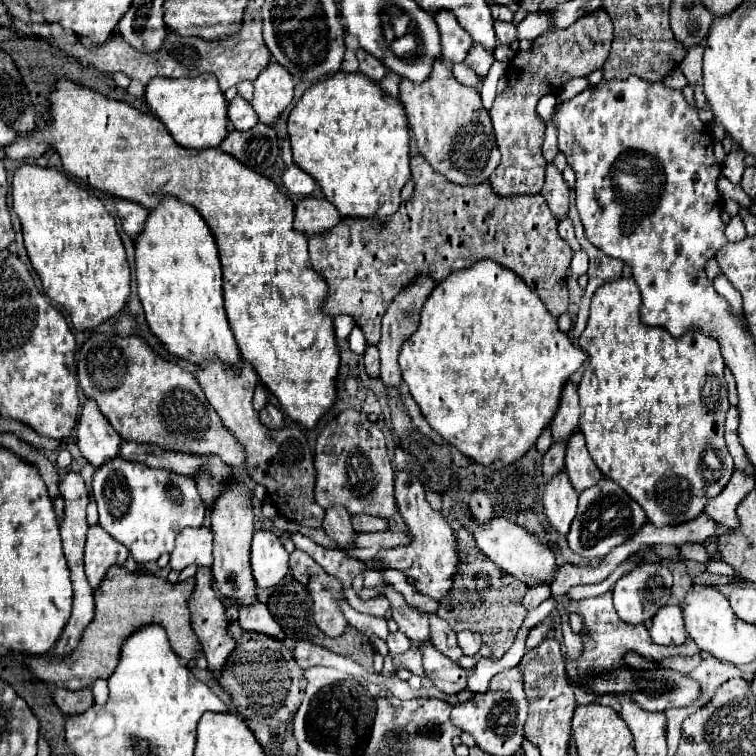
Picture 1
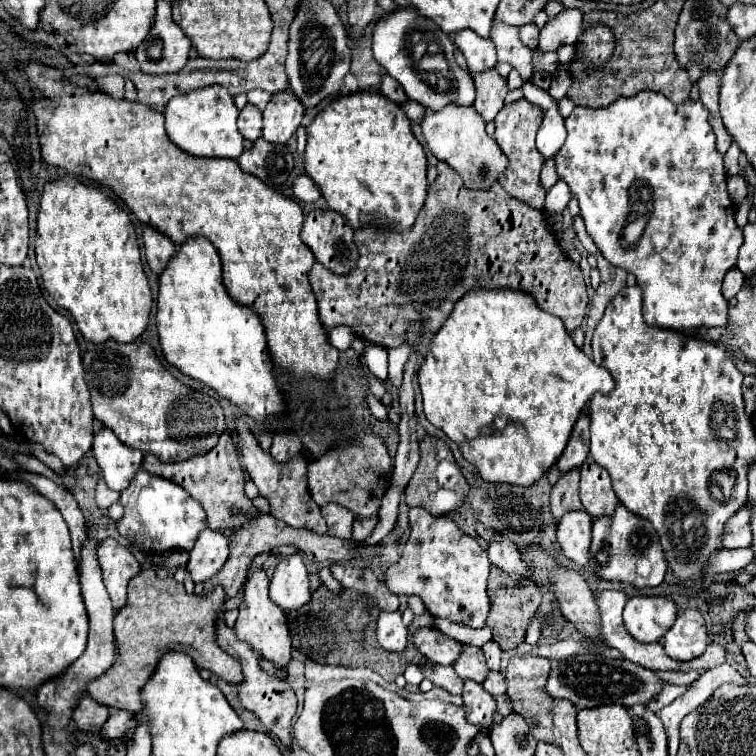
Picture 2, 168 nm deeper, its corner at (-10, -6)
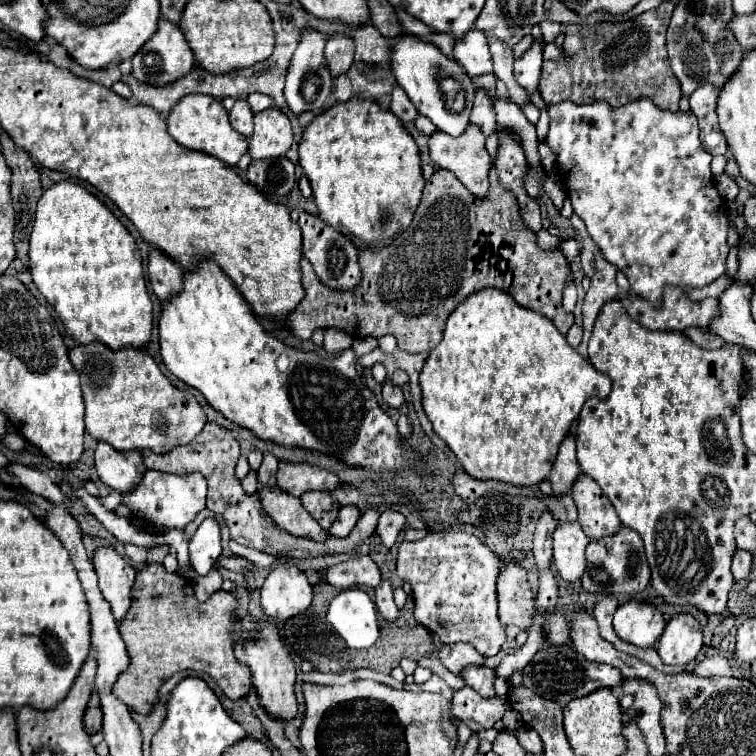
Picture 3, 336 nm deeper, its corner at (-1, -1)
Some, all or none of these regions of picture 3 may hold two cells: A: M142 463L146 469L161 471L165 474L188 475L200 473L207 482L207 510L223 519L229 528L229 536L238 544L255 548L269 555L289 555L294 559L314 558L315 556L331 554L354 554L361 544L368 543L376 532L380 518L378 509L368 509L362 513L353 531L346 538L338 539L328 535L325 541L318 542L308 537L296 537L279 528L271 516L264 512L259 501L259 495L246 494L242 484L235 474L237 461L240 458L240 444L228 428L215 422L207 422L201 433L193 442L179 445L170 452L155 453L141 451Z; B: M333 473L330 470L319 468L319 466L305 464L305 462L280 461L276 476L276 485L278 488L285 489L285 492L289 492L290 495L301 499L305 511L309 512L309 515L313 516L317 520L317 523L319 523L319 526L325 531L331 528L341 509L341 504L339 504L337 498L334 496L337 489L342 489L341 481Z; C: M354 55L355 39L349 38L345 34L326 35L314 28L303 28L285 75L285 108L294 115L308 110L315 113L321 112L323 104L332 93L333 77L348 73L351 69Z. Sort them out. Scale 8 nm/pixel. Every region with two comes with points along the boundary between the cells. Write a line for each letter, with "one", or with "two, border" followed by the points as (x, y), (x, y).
A: one
B: two, border (333, 493), (323, 489), (310, 490), (306, 491), (299, 498)
C: two, border (328, 35), (323, 52), (325, 64), (332, 77)

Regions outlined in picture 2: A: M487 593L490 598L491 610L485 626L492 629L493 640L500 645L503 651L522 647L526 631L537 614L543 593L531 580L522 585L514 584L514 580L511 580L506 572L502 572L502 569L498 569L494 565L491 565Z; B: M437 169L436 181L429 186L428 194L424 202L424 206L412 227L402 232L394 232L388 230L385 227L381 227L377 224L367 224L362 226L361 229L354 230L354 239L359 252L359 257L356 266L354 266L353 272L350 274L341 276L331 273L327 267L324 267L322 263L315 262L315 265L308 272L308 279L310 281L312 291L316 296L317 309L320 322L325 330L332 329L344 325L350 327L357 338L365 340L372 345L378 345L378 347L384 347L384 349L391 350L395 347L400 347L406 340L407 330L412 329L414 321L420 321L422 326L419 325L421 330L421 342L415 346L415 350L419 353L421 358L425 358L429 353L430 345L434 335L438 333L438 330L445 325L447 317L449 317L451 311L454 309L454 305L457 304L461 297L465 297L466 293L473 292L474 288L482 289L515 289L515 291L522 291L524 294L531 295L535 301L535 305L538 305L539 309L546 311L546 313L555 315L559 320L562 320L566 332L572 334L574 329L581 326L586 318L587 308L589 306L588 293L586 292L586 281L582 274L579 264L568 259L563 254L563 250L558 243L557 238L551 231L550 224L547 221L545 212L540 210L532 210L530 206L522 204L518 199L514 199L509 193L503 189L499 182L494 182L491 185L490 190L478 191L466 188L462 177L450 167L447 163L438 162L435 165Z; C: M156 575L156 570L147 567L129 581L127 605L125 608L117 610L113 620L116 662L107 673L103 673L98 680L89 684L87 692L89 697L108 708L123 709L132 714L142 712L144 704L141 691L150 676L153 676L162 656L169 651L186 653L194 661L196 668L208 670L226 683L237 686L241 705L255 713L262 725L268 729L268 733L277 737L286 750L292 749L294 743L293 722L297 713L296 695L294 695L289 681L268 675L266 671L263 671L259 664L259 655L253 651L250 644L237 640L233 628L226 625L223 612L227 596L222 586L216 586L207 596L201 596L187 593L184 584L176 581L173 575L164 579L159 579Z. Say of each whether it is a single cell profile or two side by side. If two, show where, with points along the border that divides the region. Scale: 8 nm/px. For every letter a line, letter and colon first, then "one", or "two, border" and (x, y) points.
A: one
B: one
C: two, border (222, 612), (216, 622), (216, 641), (222, 648), (239, 660), (243, 678), (237, 686)

